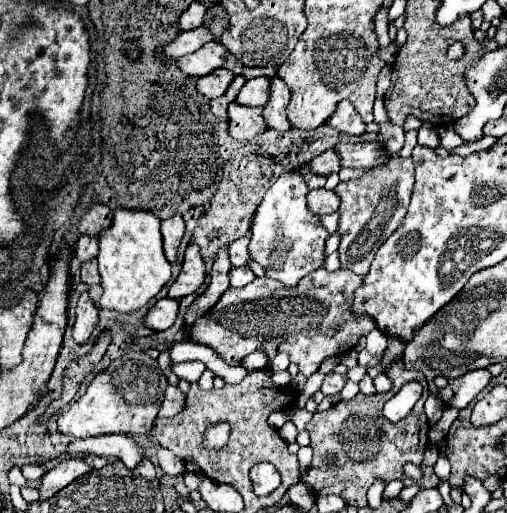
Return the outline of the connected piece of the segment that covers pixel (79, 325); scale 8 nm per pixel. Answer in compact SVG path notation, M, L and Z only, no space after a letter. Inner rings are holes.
M84 292L78 300L76 306L76 322L74 322L74 342L76 344L86 344L92 330L98 324L98 308L96 304L90 300L88 292Z

